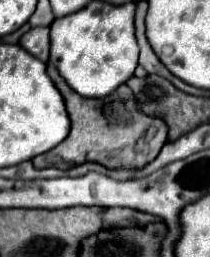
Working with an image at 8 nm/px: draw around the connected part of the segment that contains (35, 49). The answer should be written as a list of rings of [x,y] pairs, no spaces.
[[[39,26],[39,28],[31,28],[29,32],[25,32],[19,40],[19,44],[33,54],[35,58],[39,58],[41,62],[47,62],[49,58],[49,28],[47,26]]]

